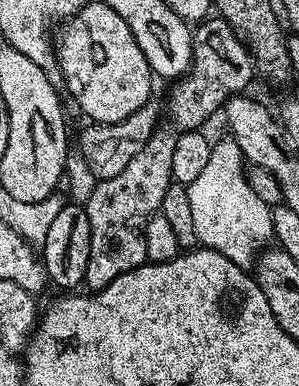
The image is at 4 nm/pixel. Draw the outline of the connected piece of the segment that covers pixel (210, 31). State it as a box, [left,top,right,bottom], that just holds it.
[169,16,255,130]

